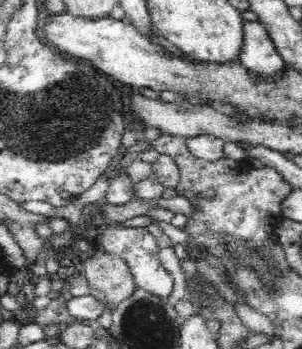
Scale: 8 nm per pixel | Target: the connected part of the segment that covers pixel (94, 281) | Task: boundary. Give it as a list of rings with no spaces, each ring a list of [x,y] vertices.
[[[97,250],[82,262],[77,271],[86,276],[89,295],[104,304],[105,314],[99,328],[108,328],[113,310],[136,289],[134,276],[125,259]]]

